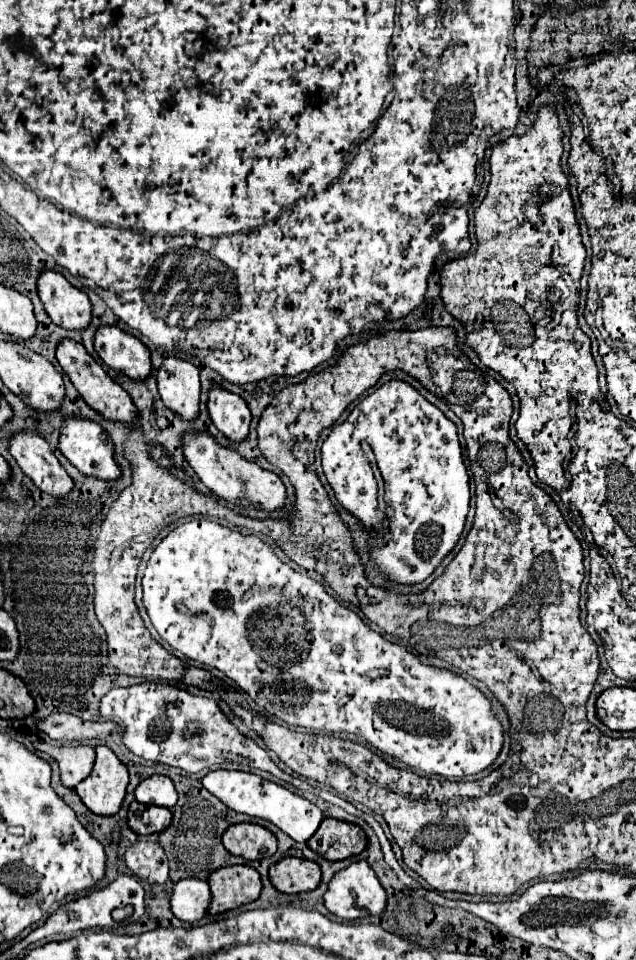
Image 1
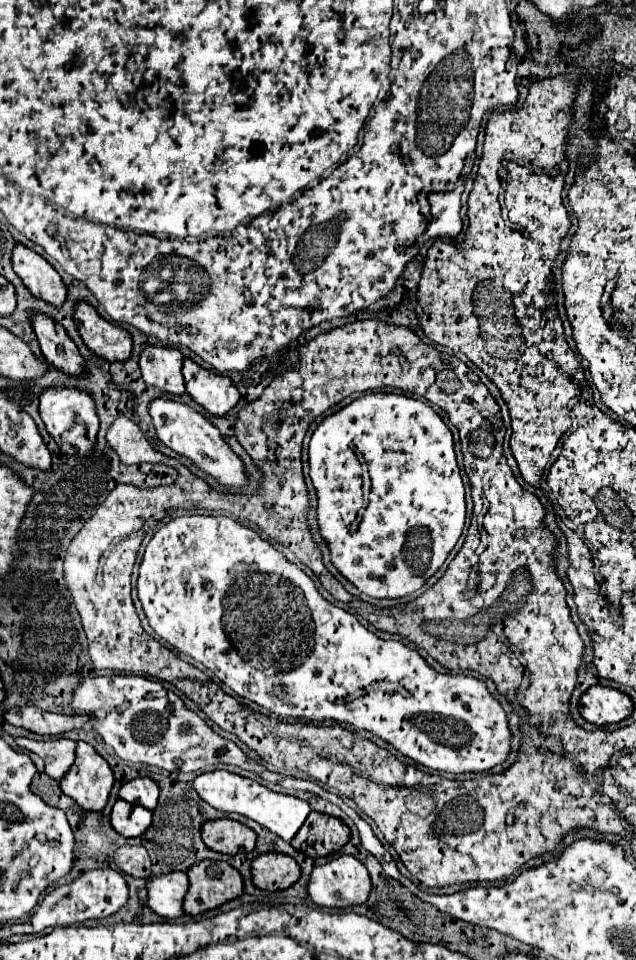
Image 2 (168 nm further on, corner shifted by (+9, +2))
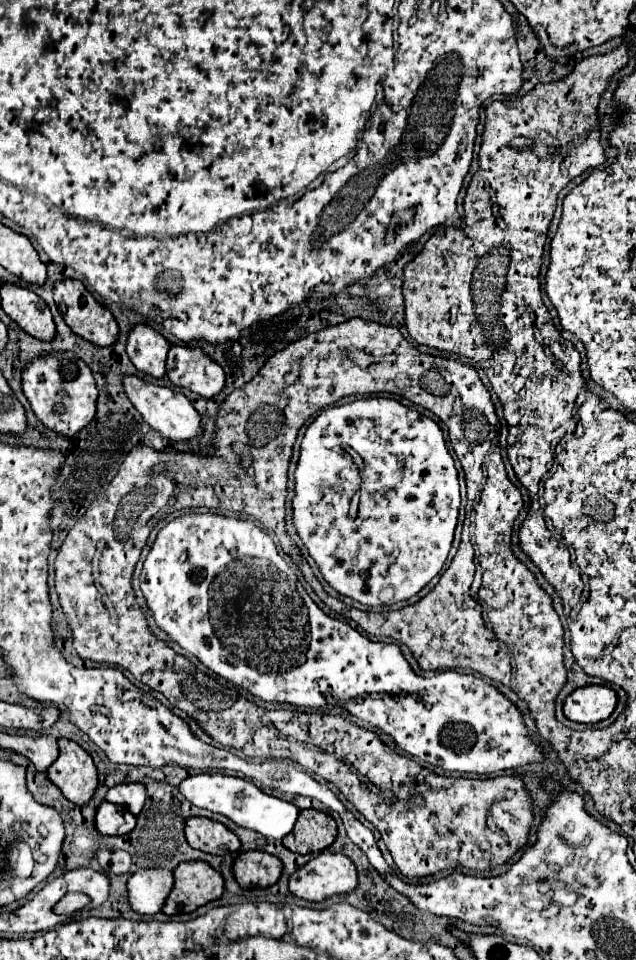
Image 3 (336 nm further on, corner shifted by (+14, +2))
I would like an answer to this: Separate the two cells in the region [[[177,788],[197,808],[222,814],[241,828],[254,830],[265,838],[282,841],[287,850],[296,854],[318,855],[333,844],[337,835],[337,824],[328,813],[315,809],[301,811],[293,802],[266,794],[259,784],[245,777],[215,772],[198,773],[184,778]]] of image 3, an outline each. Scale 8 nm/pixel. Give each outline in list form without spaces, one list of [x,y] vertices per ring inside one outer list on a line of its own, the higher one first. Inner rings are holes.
[[[215,772],[198,773],[184,778],[177,788],[182,796],[197,808],[222,814],[241,828],[254,830],[265,838],[276,841],[282,841],[284,836],[292,833],[298,813],[301,812],[293,802],[274,798],[274,796],[266,794],[255,781],[246,780],[241,776],[226,776]]]
[[[309,809],[298,813],[292,833],[282,838],[287,850],[296,854],[318,855],[326,851],[337,835],[337,824],[328,813]]]

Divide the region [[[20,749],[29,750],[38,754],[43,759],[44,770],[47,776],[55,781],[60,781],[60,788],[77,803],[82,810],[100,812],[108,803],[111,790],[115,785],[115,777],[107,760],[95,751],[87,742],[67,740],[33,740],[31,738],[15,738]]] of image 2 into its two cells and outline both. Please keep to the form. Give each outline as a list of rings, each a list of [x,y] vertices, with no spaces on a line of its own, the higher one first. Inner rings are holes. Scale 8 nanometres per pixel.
[[[19,737],[15,742],[20,749],[38,754],[43,759],[45,773],[55,781],[60,781],[67,774],[76,758],[76,742],[66,738],[43,742]]]
[[[87,742],[76,743],[76,758],[60,788],[82,810],[100,812],[108,803],[115,777],[107,760]]]

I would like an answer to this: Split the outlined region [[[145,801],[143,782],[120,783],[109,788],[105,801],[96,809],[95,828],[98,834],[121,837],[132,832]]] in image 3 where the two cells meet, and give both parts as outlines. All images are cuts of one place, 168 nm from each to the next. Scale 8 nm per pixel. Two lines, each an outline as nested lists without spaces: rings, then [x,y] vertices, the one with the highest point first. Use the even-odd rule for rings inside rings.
[[[143,782],[114,785],[108,789],[105,801],[123,807],[134,816],[138,816],[146,801],[146,787]]]
[[[102,801],[95,814],[95,828],[103,836],[121,837],[136,827],[137,816],[116,804]]]

